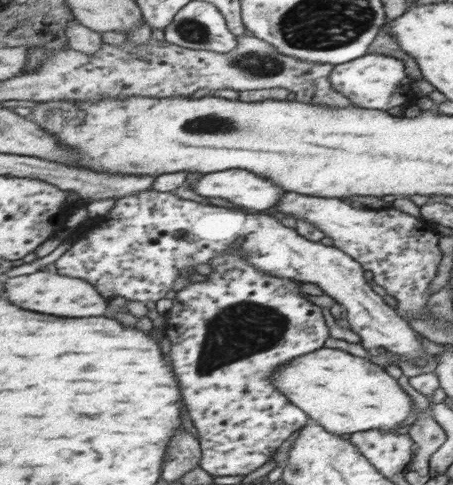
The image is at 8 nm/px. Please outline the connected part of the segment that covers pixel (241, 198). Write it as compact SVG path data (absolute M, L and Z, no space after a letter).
M250 170L208 173L192 187L204 197L225 198L233 204L256 211L274 208L283 195L288 194L272 180L262 178Z

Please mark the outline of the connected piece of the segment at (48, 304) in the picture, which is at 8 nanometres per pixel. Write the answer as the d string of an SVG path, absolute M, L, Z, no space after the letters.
M38 272L32 276L12 277L6 284L6 298L10 298L14 304L42 312L42 314L54 314L64 318L90 318L90 316L104 316L108 310L110 300L104 296L94 283L78 278L68 278L62 274L52 272Z

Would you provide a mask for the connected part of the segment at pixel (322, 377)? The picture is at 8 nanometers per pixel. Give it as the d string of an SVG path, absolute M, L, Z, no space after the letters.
M324 347L316 352L305 354L285 364L273 374L273 380L295 406L301 407L312 420L320 423L334 434L356 434L360 431L382 429L394 431L410 416L414 401L398 386L398 382L386 374L384 368L364 358L354 356L346 350Z

